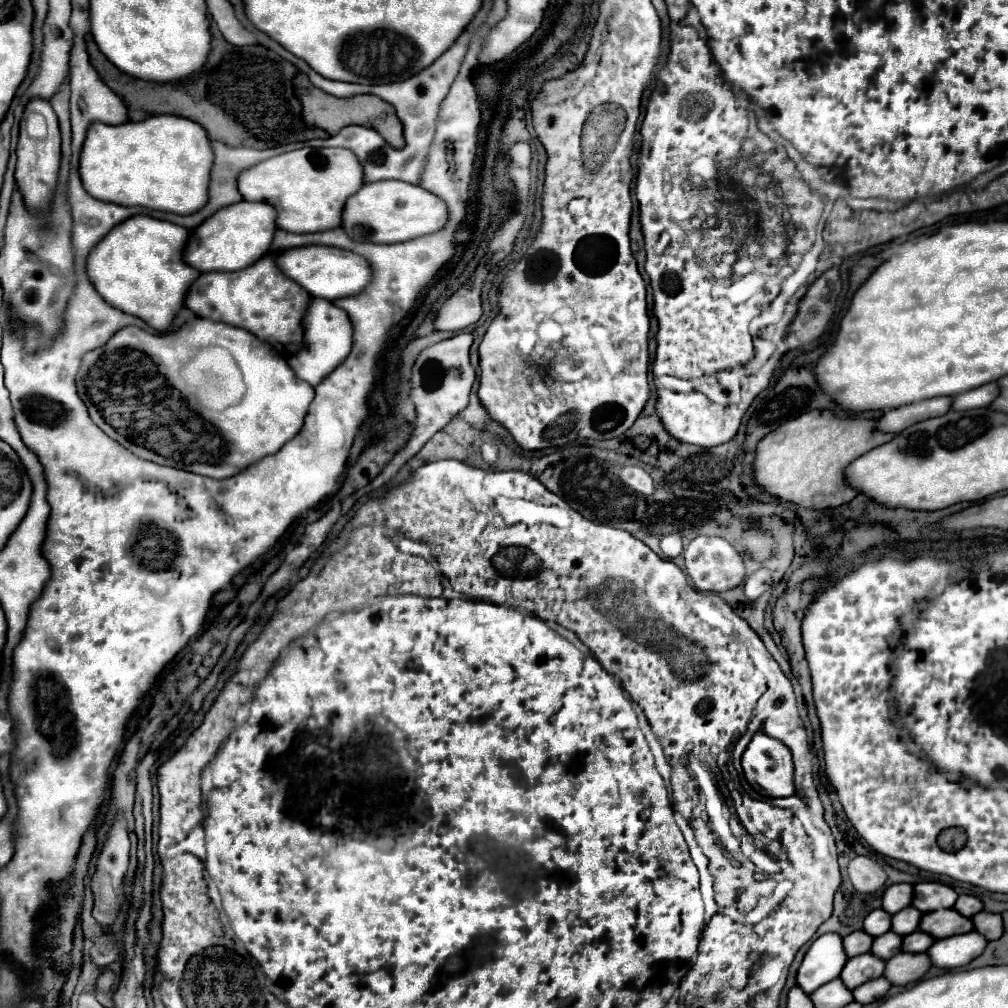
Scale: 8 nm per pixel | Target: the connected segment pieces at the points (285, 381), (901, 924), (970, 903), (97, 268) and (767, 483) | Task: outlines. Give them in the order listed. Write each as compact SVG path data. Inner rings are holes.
M196 317L194 321L186 323L182 329L170 335L154 335L148 333L140 327L124 327L120 329L104 347L94 349L84 355L82 367L76 377L76 387L80 399L86 403L92 421L114 441L118 441L122 447L138 455L140 459L174 467L174 469L184 469L192 471L198 475L206 475L212 479L228 479L234 477L236 473L244 471L246 467L258 463L260 459L278 453L278 449L296 437L296 433L304 425L304 417L308 413L308 405L312 403L314 397L314 387L304 383L302 379L296 377L296 373L290 369L286 359L282 359L278 353L272 351L272 347L252 333L244 329L236 329L224 323L214 323L214 321L204 321ZM200 347L224 347L230 351L234 357L236 365L242 371L246 393L240 403L224 409L224 411L212 411L212 409L202 409L196 411L192 409L182 393L168 383L168 379L160 373L158 365L166 363L184 363L194 357L196 349Z
M906 907L906 909L898 911L896 915L892 915L892 931L906 937L908 933L914 933L918 929L920 917L922 917L922 913L916 907Z
M960 895L954 909L958 913L962 913L964 917L974 917L976 913L980 913L984 909L984 903L978 897L972 897L972 895Z
M146 215L126 219L88 255L88 277L110 305L140 317L156 331L168 331L176 313L184 307L188 285L200 275L200 271L182 261L188 237L188 229L168 221Z
M816 409L802 413L800 417L786 421L772 433L768 433L756 449L754 475L756 483L780 501L790 501L802 507L828 509L852 501L858 489L850 487L844 469L864 453L892 439L892 433L880 433L876 429L878 415L872 419L860 417L836 417L830 409Z

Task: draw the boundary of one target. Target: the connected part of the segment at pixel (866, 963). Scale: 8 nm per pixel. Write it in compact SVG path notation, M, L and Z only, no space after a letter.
M872 953L856 955L856 957L848 959L848 963L844 965L844 969L840 973L840 979L844 981L844 985L848 989L856 989L858 985L862 985L870 979L882 977L884 975L884 965L886 963Z

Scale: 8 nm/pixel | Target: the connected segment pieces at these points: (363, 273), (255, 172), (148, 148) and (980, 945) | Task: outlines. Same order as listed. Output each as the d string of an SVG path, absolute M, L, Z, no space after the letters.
M308 245L308 247L286 249L278 255L278 267L284 269L286 277L296 281L300 287L308 289L312 297L322 297L328 301L354 297L372 283L372 267L368 265L368 261L354 251L338 249L338 247Z
M340 147L296 149L276 155L240 173L238 191L246 201L264 201L276 207L276 225L290 233L320 233L342 225L342 209L364 183L364 169L352 151Z
M150 115L140 123L128 121L122 125L92 123L80 155L80 177L84 181L86 191L96 199L112 201L124 207L138 205L178 215L196 213L208 203L210 175L212 175L212 147L206 129L190 119L176 115Z
M976 931L952 935L946 939L936 939L928 949L934 967L940 969L960 969L966 967L972 959L980 957L986 949L988 939Z

